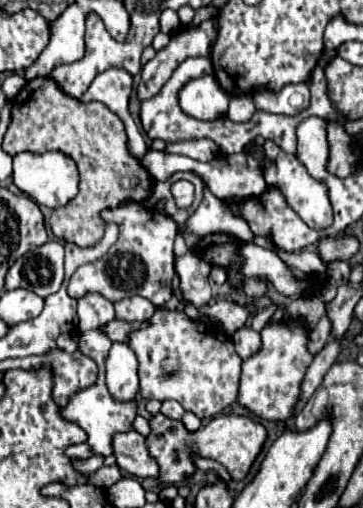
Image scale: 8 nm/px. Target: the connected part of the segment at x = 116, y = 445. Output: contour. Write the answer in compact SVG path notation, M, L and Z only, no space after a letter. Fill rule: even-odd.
M131 430L125 434L117 434L113 438L113 454L117 458L117 466L127 470L137 478L159 478L159 464L147 452L145 436Z

